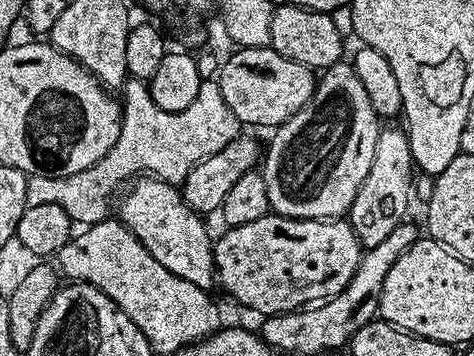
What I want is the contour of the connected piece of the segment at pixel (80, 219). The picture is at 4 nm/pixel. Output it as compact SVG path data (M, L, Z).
M132 77L126 78L123 94L125 94L125 99L123 98L121 108L119 141L115 141L112 149L95 165L91 165L91 169L83 169L83 173L71 173L71 177L28 176L28 205L59 205L69 214L69 218L74 224L95 223L99 218L97 203L107 202L112 197L113 190L124 179L132 180L142 173L148 173L150 176L164 179L167 183L181 185L200 162L211 157L212 154L219 153L228 142L240 136L243 131L242 123L237 120L235 113L231 113L231 109L227 109L227 101L223 101L220 97L213 97L213 99L199 97L195 101L191 101L191 105L187 105L182 111L164 111L159 109L159 105L155 105L148 86L142 80Z

